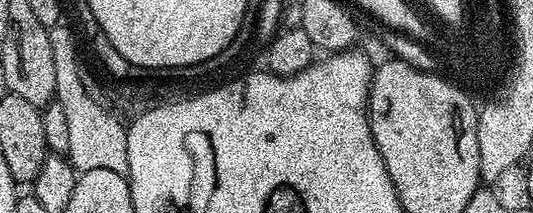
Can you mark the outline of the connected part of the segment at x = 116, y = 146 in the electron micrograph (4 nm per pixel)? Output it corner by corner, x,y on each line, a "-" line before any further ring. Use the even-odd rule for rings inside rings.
60,23
50,30
53,43
53,71
57,71
55,100
59,101
69,123
69,149
66,156
79,173
85,171
117,171
126,175
129,171
129,147
124,122
119,122
112,110
97,107
85,91
84,74
79,73
79,57
75,54
75,41
71,33

